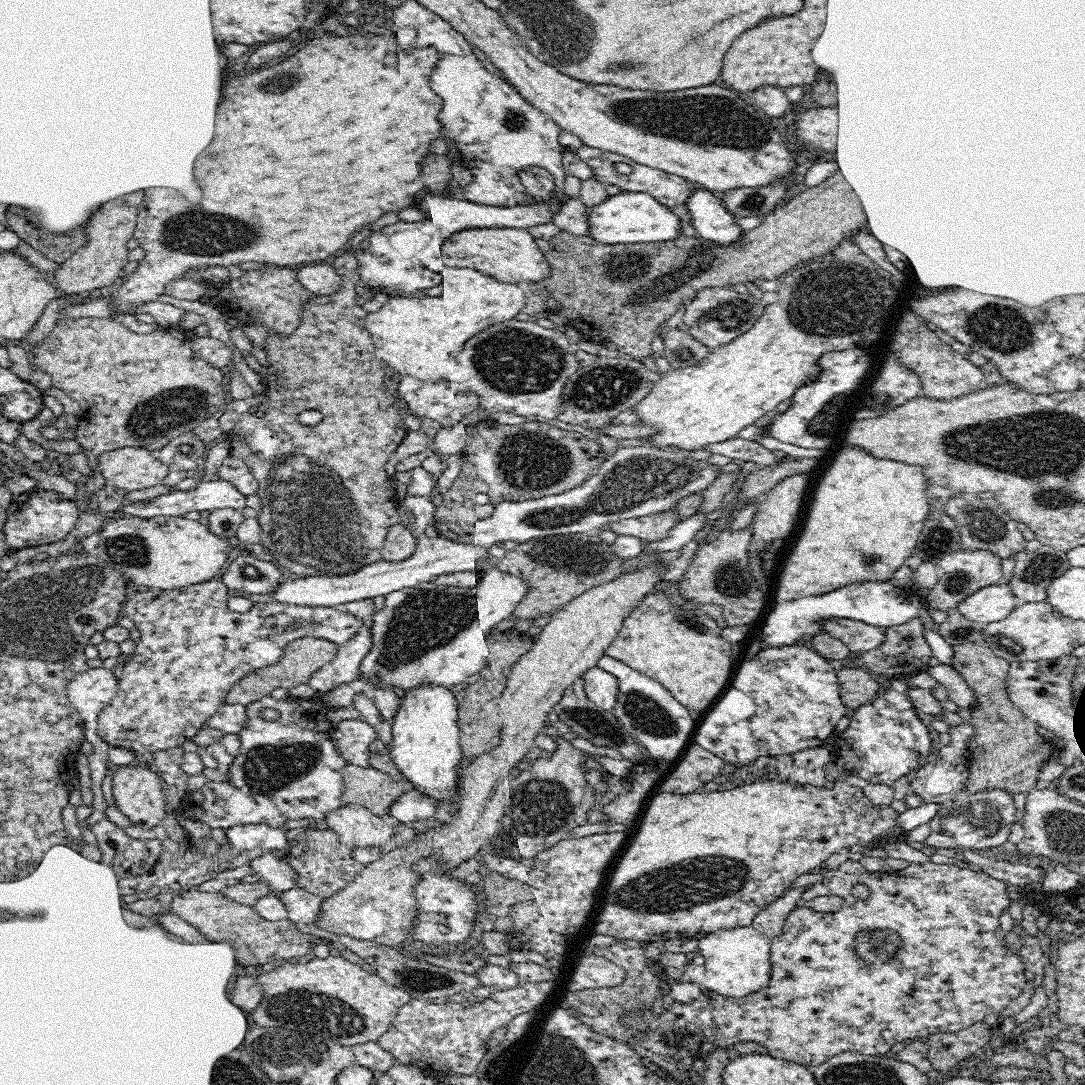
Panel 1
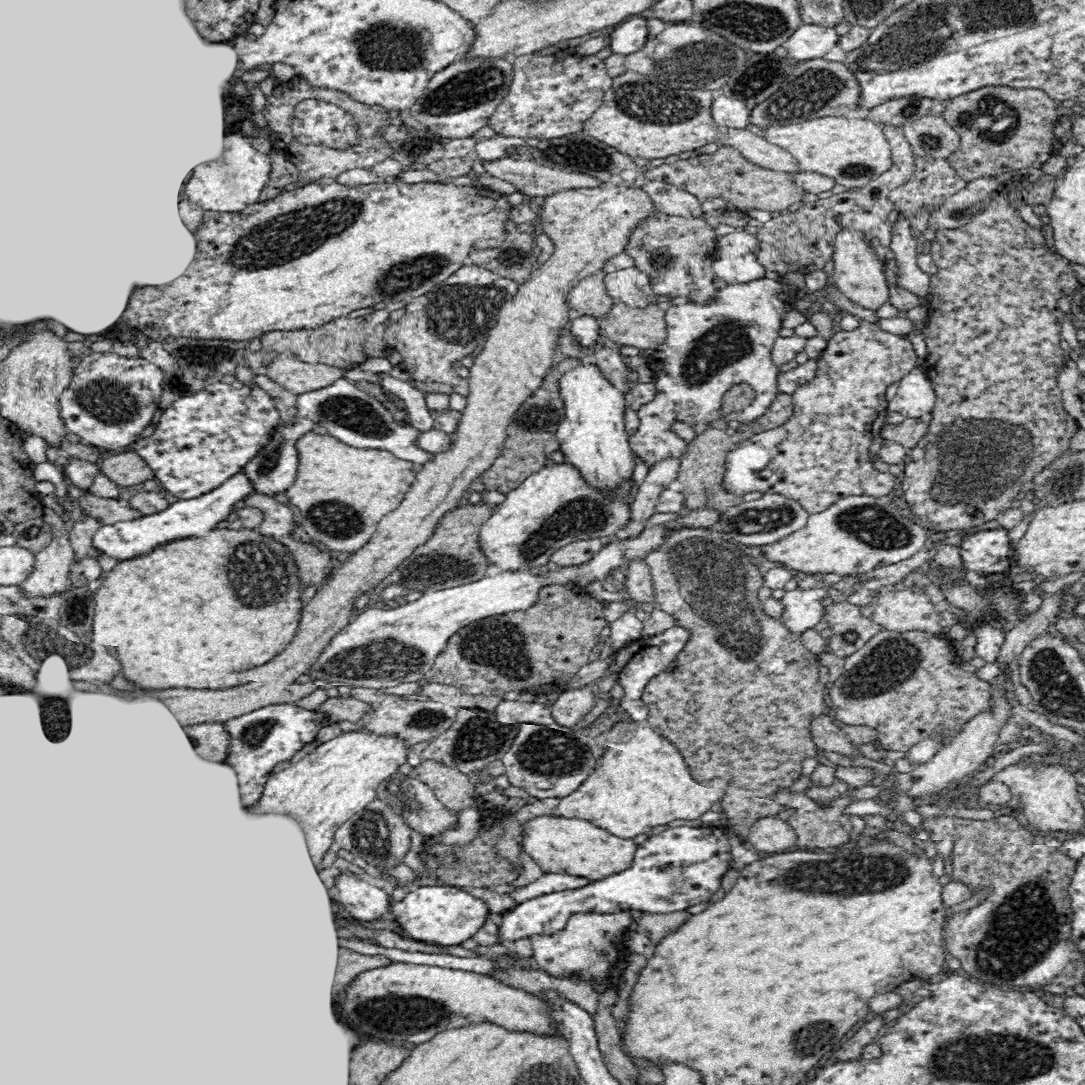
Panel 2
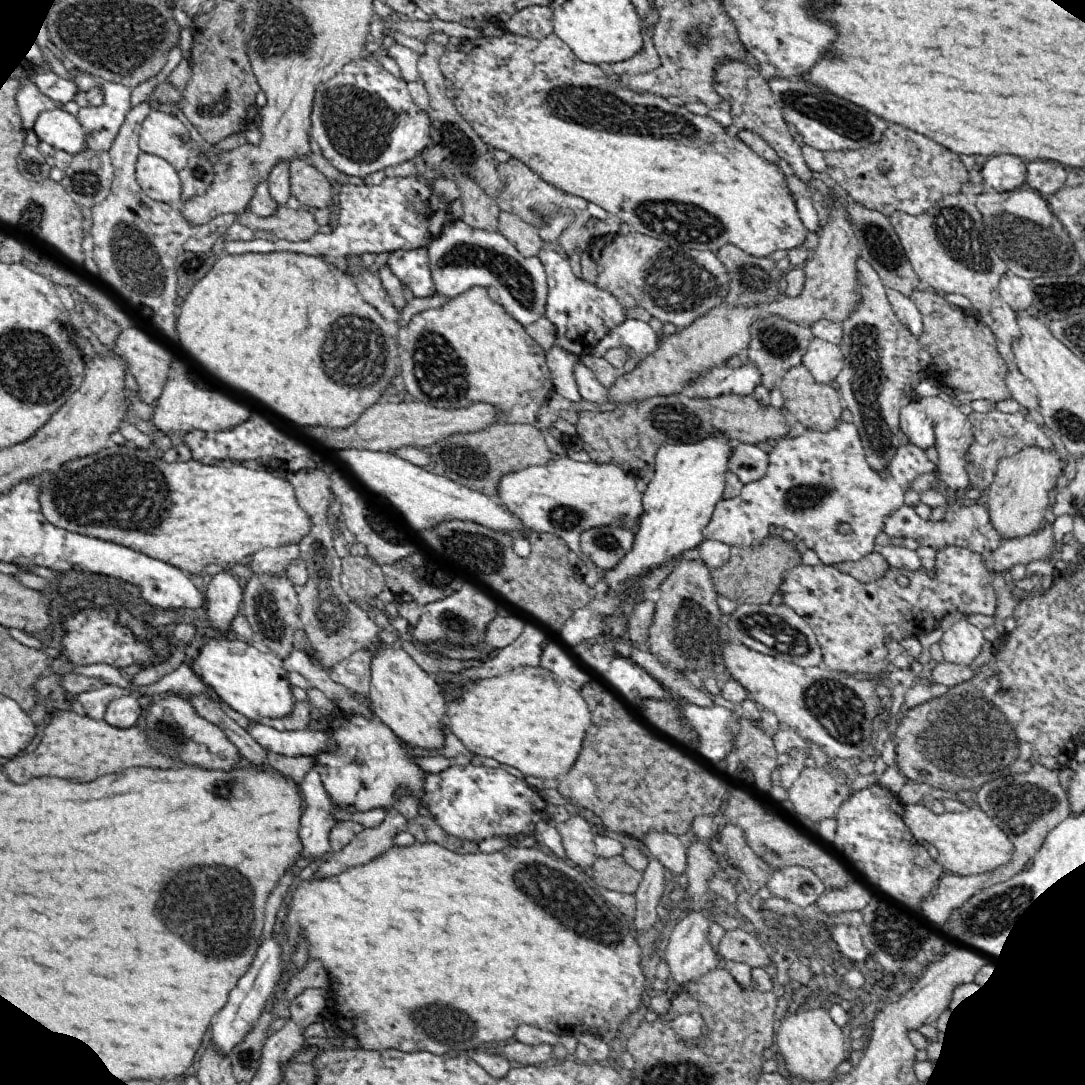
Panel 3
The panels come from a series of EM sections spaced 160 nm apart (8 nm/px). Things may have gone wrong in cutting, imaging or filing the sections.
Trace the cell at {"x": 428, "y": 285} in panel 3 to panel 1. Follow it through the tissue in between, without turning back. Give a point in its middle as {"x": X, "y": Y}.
{"x": 880, "y": 604}

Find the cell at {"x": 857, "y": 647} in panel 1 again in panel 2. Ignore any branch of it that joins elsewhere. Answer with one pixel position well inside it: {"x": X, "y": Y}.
{"x": 118, "y": 509}

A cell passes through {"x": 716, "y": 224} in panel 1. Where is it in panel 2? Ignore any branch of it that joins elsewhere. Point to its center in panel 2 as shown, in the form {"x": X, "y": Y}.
{"x": 363, "y": 900}

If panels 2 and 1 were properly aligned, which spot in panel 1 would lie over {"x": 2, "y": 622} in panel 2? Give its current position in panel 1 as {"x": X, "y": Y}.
{"x": 1036, "y": 552}

